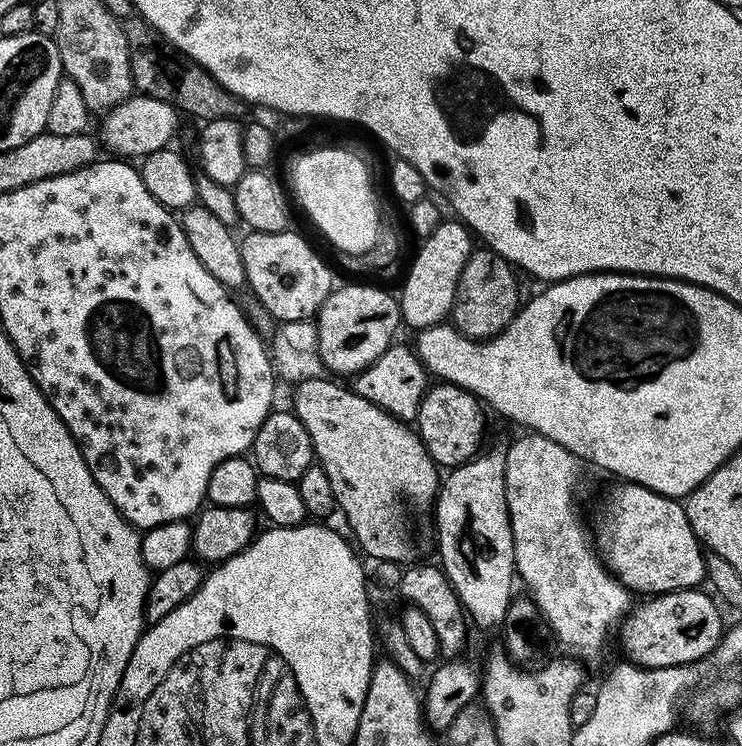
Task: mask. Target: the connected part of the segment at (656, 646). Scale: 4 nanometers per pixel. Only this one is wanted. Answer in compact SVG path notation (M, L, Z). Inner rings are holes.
M687 588L662 592L645 599L645 604L637 603L622 621L625 657L641 668L673 668L709 656L726 631L721 605L709 596L700 588Z

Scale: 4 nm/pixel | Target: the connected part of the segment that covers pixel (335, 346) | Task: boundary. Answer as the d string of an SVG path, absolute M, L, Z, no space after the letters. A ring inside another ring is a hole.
M348 284L345 288L337 287L322 302L320 311L314 317L317 330L317 344L315 355L320 355L320 360L329 368L331 375L336 378L344 378L349 374L361 372L364 368L369 368L378 358L382 358L384 349L390 347L397 339L396 332L392 328L380 328L377 332L368 332L368 327L381 316L388 320L400 316L400 305L395 299L388 300L384 304L384 309L379 312L372 308L371 296L372 288L368 284ZM368 344L373 344L373 348L368 348Z

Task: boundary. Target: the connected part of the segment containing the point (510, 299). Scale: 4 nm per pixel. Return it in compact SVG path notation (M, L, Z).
M487 246L473 250L468 256L466 266L462 266L462 274L458 278L456 297L450 313L454 327L462 335L483 342L497 336L513 320L520 307L513 265Z

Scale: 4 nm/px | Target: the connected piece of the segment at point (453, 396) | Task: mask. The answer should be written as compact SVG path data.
M436 382L424 393L414 427L434 463L441 469L451 470L465 464L467 460L473 460L481 451L485 443L484 412L485 405L465 388L457 384Z

